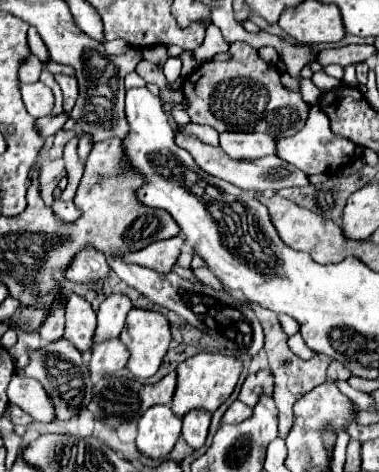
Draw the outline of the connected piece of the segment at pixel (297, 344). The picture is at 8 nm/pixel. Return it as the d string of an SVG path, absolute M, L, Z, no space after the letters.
M300 333L292 335L292 337L288 339L288 345L290 345L292 353L296 353L296 355L302 357L302 359L312 359L312 357L316 355L316 351L310 351L310 347L306 347L306 343L304 343L304 339L302 339Z

